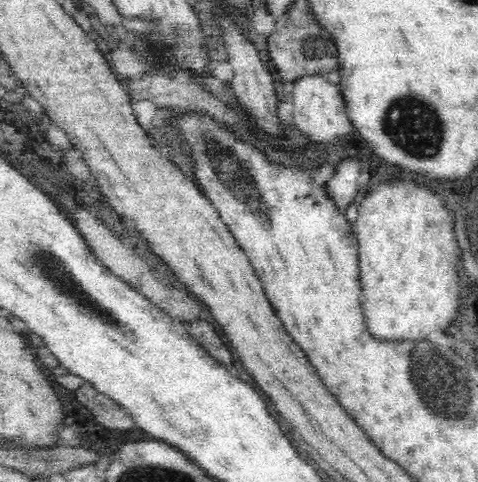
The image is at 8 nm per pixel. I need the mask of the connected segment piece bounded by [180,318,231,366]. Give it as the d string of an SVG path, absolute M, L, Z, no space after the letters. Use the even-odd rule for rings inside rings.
M196 318L196 320L180 320L180 323L186 327L186 331L200 345L200 348L218 361L220 365L228 366L231 364L230 351L224 345L212 324L200 318Z

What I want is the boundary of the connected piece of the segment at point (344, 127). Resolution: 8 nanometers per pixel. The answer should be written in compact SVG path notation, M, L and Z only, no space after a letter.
M324 73L299 78L290 89L293 102L293 119L296 127L310 142L328 143L352 134L354 127L346 112L346 103L339 86L328 81Z

